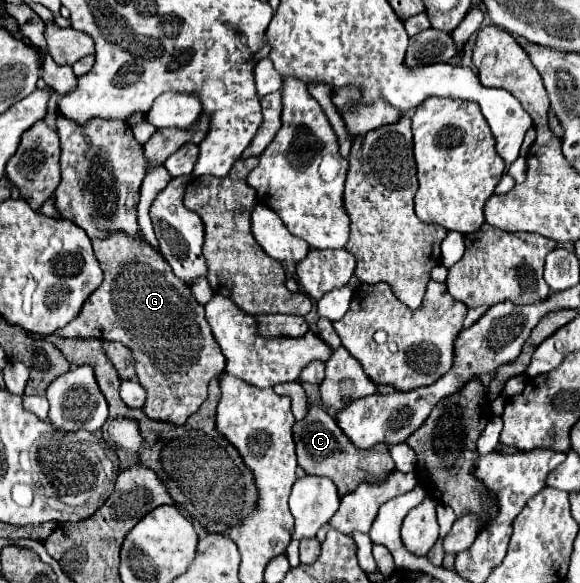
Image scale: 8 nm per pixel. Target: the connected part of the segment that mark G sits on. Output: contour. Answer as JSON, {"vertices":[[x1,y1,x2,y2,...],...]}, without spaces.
{"vertices":[[124,231,110,233,104,239,92,239,94,255,100,261,104,271,102,285,88,297,76,321,68,323,64,329,58,329,56,337,72,339,102,339,102,341,120,341,124,343,136,359,136,375,140,385,148,391,144,411,150,419,172,421,182,425,206,399,206,389,212,377,224,373,226,357,210,331,210,325,204,317,204,307,194,299,190,287,180,281,164,257,142,237,134,239]]}

